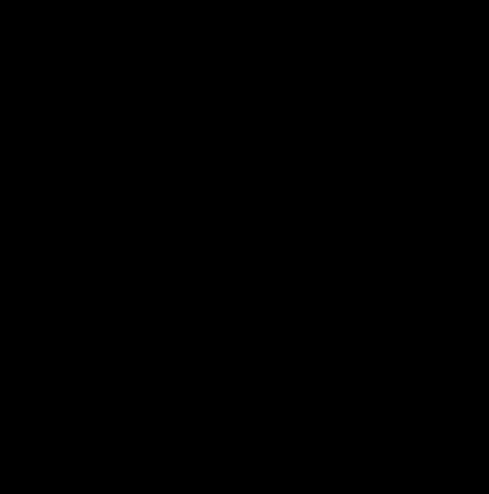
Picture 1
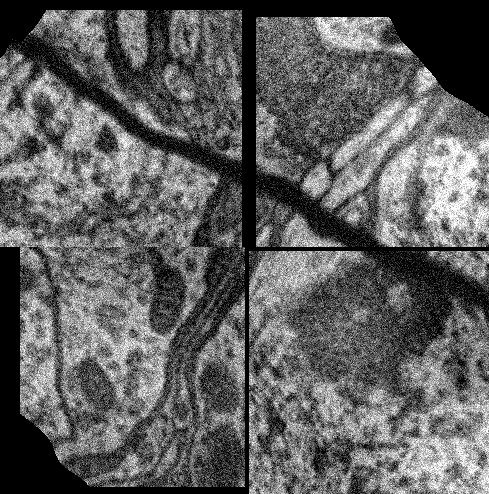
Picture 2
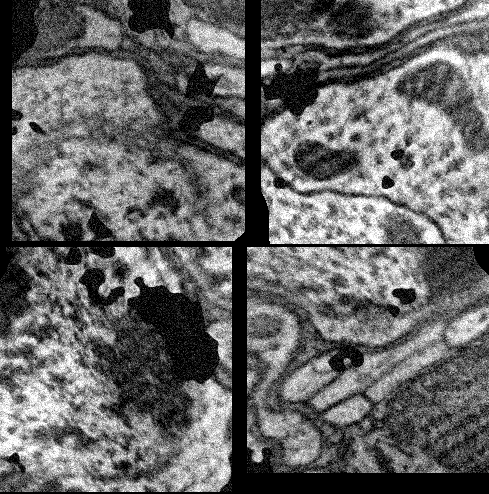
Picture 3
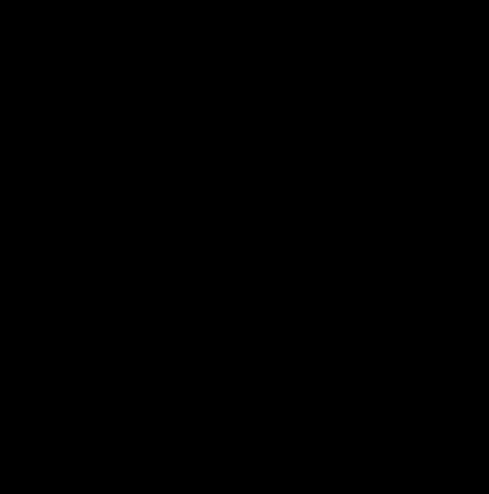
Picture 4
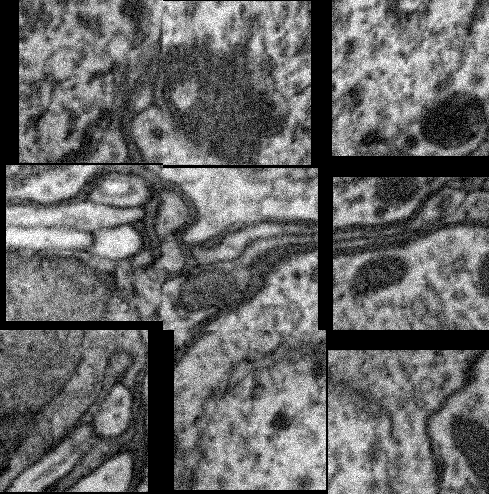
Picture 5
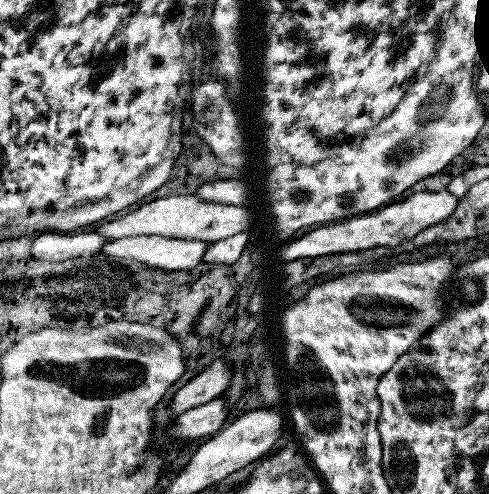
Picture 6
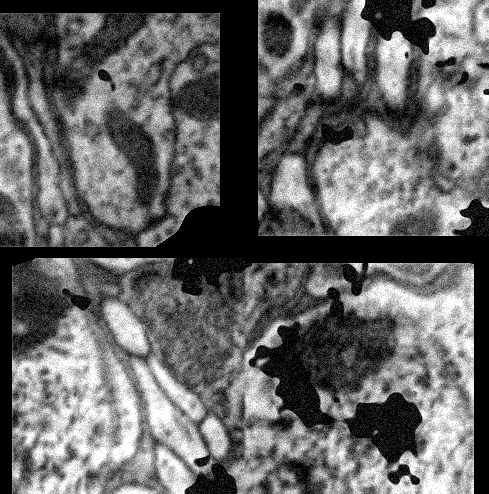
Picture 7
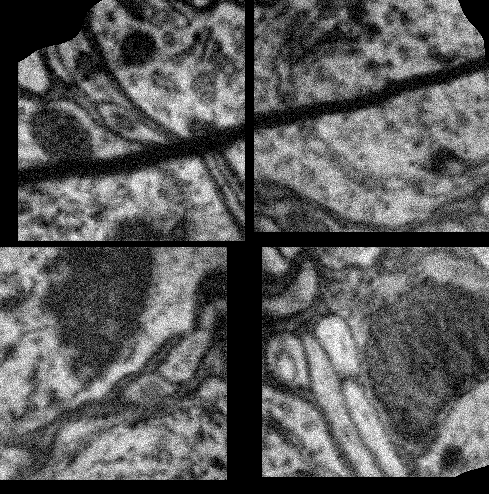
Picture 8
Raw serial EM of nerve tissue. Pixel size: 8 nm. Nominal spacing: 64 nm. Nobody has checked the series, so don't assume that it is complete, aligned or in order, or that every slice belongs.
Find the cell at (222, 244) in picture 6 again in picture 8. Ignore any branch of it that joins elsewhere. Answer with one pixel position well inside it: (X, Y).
(334, 333)

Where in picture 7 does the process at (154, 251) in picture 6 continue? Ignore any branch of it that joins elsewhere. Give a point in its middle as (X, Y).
(184, 398)

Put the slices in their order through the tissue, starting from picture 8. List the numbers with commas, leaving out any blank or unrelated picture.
8, 5, 2, 3, 7, 6

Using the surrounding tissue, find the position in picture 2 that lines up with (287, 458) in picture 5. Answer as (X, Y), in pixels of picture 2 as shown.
(78, 116)

